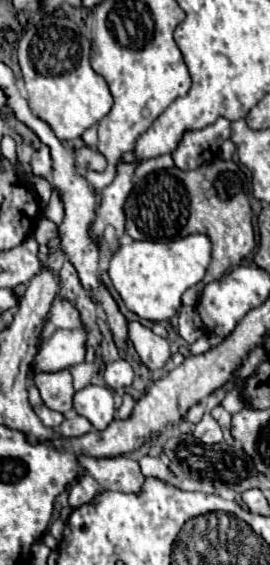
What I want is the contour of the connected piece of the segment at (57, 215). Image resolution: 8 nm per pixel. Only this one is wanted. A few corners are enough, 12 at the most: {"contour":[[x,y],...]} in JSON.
{"contour":[[58,193],[52,199],[44,211],[44,217],[62,223],[62,201]]}

